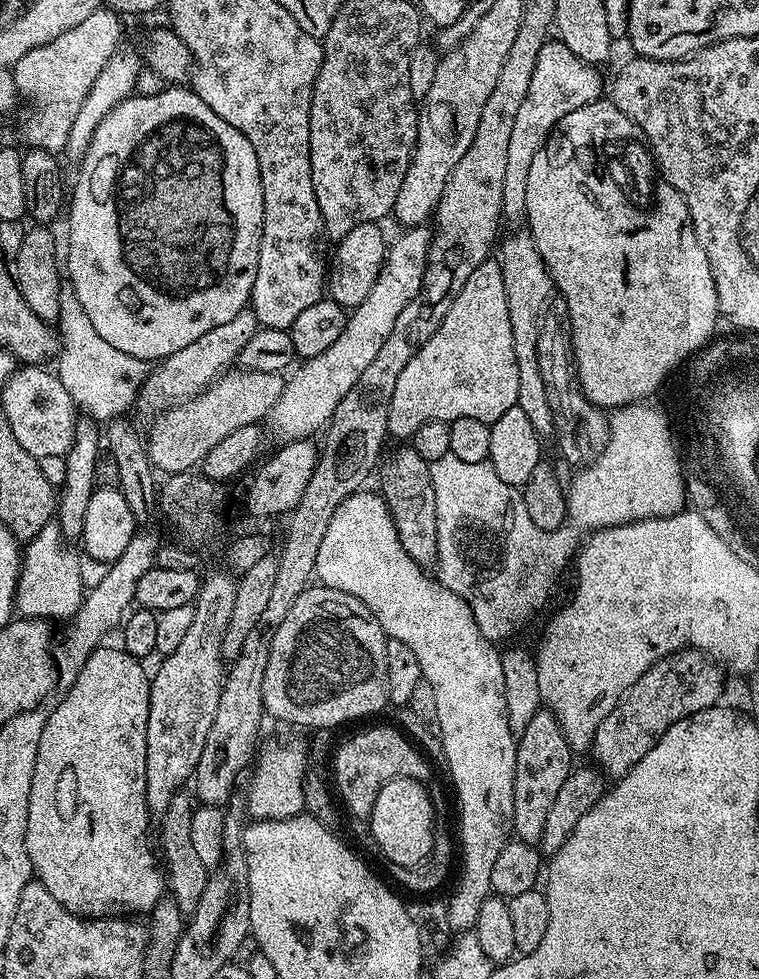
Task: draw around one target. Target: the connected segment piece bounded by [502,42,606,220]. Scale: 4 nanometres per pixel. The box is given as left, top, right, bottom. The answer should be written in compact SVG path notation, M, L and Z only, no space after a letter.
M559 42L542 46L538 62L534 66L534 78L530 78L530 90L518 114L514 117L514 131L510 133L510 147L506 154L506 175L502 182L502 210L507 219L521 219L526 210L526 181L530 174L530 162L534 154L542 150L553 128L566 114L601 99L606 84L600 81L601 69L595 64L582 62L570 49Z

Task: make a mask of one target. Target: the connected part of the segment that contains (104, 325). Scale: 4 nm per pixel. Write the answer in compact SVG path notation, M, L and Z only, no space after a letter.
M166 86L158 94L150 94L149 96L133 94L128 99L123 100L122 103L111 108L96 127L86 154L78 162L78 168L80 168L80 173L76 176L76 185L73 188L71 185L70 199L66 204L66 216L68 212L68 268L66 264L66 276L67 279L72 280L74 291L78 294L78 299L82 302L82 307L86 310L91 325L102 334L103 338L110 342L110 345L117 350L122 350L125 354L133 355L134 358L144 359L149 362L159 362L165 360L170 354L182 350L182 346L190 346L190 342L194 342L197 338L202 338L202 334L207 334L209 330L214 330L214 326L223 326L224 323L230 322L230 318L234 318L234 314L243 312L249 307L252 299L252 287L254 286L254 274L258 274L258 250L260 249L262 218L264 217L262 178L258 170L258 158L254 154L254 146L250 146L248 139L238 130L234 130L234 126L230 126L230 122L218 118L218 114L214 114L214 110L210 110L210 106L206 106L206 102L202 102L202 98L198 98L198 94L193 92L191 87Z

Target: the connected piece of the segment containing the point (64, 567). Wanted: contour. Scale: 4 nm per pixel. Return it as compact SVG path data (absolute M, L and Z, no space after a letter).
M54 520L42 526L34 539L27 541L22 552L15 594L15 611L21 617L66 620L80 608L86 591L81 584L80 556L69 548L61 534L60 525Z

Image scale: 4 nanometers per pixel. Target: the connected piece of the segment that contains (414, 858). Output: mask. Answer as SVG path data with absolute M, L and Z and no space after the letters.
M399 776L386 782L382 790L378 790L366 827L372 831L372 840L376 843L377 850L390 863L397 864L400 870L413 869L428 858L436 843L438 821L432 817L432 811L434 805L428 797L427 787L416 780Z

